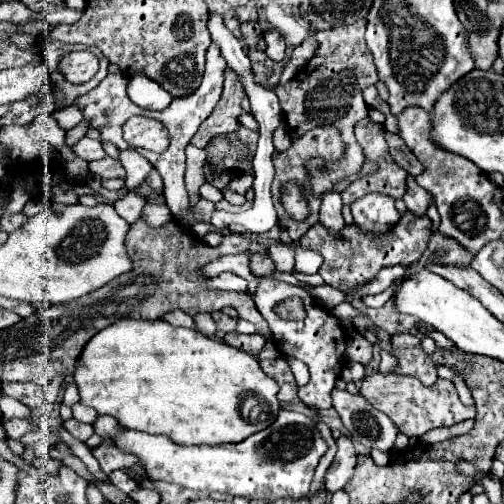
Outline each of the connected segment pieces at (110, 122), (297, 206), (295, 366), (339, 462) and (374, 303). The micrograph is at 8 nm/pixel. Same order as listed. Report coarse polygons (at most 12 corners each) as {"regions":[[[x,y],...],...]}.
{"regions":[[[109,73],[77,97],[103,143],[127,149],[121,127],[133,115],[155,117],[131,103],[125,75]],[[295,183],[285,185],[283,205],[293,219],[305,219],[309,209]],[[287,357],[297,385],[309,383],[309,369],[299,359]],[[347,435],[337,439],[337,455],[325,475],[329,493],[345,487],[357,463]],[[391,289],[363,297],[367,307],[381,307],[391,299]]]}

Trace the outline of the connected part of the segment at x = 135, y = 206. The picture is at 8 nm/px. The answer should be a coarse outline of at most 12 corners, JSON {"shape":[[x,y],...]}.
{"shape":[[137,191],[113,203],[117,213],[129,223],[139,217],[145,197]]}

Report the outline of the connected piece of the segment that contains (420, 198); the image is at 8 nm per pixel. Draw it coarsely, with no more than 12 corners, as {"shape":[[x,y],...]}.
{"shape":[[407,175],[403,201],[415,215],[425,215],[429,193]]}

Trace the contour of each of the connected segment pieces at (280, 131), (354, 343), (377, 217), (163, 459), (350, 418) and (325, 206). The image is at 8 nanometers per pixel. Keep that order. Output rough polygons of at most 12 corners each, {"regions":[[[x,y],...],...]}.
{"regions":[[[285,123],[273,133],[275,150],[286,151],[291,146],[291,138]],[[355,331],[347,339],[347,359],[369,365],[373,345]],[[367,193],[351,203],[355,223],[385,231],[399,221],[395,199]],[[279,411],[241,443],[177,445],[97,415],[151,481],[231,497],[305,497],[327,451]],[[331,395],[355,441],[393,449],[399,427],[361,395]],[[337,191],[321,195],[319,221],[331,233],[345,225],[341,217],[341,195]]]}

